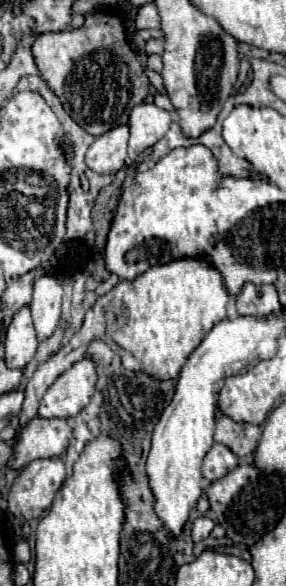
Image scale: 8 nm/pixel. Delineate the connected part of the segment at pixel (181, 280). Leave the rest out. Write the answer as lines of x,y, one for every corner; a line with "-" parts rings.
205,255
201,259
199,257
183,257
183,259
175,259
171,263
165,263
165,265
155,265
133,281
119,281
107,295
103,295
95,301
89,313
86,312
81,329
77,331
77,335
73,335
69,345
61,347
49,361
45,361
43,365
37,367
35,375
29,379
27,389
25,389
25,407
19,417
21,427
37,415
39,401
45,395
45,391
51,387
51,383
63,371
67,371
75,361
83,359
83,355
93,339
105,341
109,347
117,349
117,355
121,357
125,369
145,371
145,373
153,375
155,379
175,379
179,375
183,363
187,361
187,357
201,343
201,339
213,329
215,323
219,323
221,319
227,317
225,315
227,301
229,301
229,293
225,289
223,275
211,265
211,261

